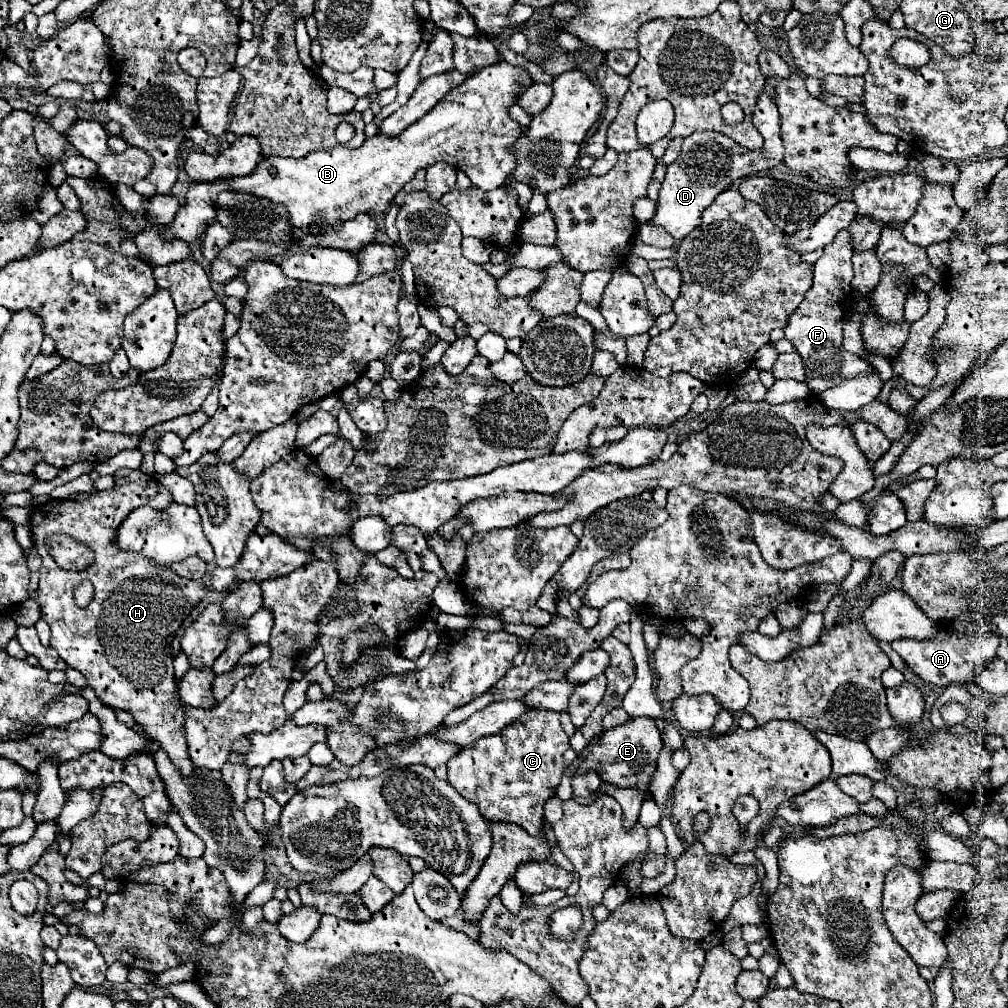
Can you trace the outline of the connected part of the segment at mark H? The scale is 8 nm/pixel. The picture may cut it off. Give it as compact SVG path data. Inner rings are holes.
M118 469L114 473L114 487L106 491L96 491L86 501L72 501L72 499L52 499L44 505L34 507L32 513L32 537L34 545L38 547L42 555L42 575L38 585L38 597L42 609L42 619L52 629L50 645L58 649L60 657L68 663L68 667L78 669L88 685L96 691L98 699L104 705L124 709L128 711L140 727L144 727L144 735L150 739L156 739L160 743L160 749L164 749L174 763L174 767L182 773L182 777L190 777L194 773L194 763L188 759L188 743L184 743L184 705L176 707L176 677L174 677L174 665L170 655L170 641L184 621L184 617L192 611L192 607L206 597L206 585L198 581L190 581L184 577L178 577L168 565L156 565L148 557L134 555L134 553L122 553L114 547L116 541L116 527L120 521L136 507L140 505L152 505L156 509L166 509L172 501L172 495L168 489L164 489L154 477L144 475L140 469ZM64 533L72 537L78 543L88 545L94 551L94 561L82 571L70 571L62 569L52 555L48 553L48 537ZM86 579L94 585L94 597L88 603L88 607L78 607L74 601L74 589Z

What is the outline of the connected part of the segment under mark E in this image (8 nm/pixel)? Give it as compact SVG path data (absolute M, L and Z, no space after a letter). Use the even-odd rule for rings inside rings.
M630 717L626 723L606 731L598 745L590 747L584 763L580 765L580 771L592 769L608 783L614 783L616 787L636 787L648 791L648 783L652 781L652 775L656 771L656 759L660 749L662 749L662 741L654 719Z

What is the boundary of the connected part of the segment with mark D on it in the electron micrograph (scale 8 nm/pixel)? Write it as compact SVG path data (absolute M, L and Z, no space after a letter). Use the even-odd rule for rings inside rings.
M764 91L762 97L758 99L758 105L752 111L752 122L764 137L764 147L760 151L744 149L736 141L724 139L724 135L716 131L702 131L686 137L678 159L670 163L666 169L666 177L660 189L660 199L656 203L656 215L652 223L662 225L676 241L680 241L700 225L702 211L716 199L716 195L726 191L734 181L742 177L758 175L782 163L784 149L782 149L778 121L780 121L778 109L772 103L772 97Z

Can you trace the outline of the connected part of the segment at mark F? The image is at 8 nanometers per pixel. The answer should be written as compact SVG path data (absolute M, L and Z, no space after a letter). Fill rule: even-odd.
M848 229L840 231L836 239L824 247L822 257L814 263L814 285L806 293L806 299L800 303L796 313L788 319L786 337L792 341L796 351L804 361L806 383L812 393L822 393L836 385L836 375L840 379L850 379L858 373L876 373L876 369L862 357L848 353L842 347L842 321L846 313L846 305L850 301L850 281L852 281L852 235Z

